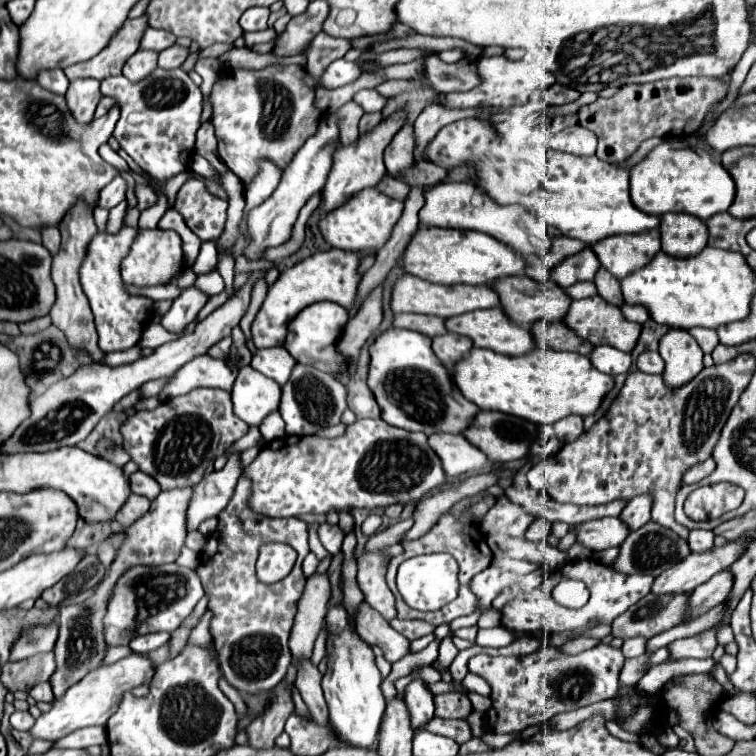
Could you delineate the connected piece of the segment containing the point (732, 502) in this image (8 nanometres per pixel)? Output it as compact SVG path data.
M715 484L711 490L695 490L687 502L687 516L693 520L719 518L725 512L739 508L743 490L729 490L727 484Z

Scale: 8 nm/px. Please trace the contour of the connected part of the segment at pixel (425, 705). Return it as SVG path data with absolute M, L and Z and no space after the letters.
M415 678L411 684L407 684L405 702L411 712L413 730L419 730L419 726L423 726L423 722L433 718L433 712L435 712L433 694L429 692L427 684L421 678Z

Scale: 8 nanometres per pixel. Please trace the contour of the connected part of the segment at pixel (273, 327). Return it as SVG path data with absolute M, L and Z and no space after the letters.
M331 248L327 252L317 252L317 254L309 256L307 260L299 262L293 268L283 270L281 276L277 278L277 282L273 286L269 286L267 298L251 324L251 334L253 334L255 346L257 348L283 346L289 322L309 304L329 300L329 302L337 302L337 304L345 306L347 310L351 310L357 302L359 282L363 278L359 274L359 264L361 264L361 260L355 252Z

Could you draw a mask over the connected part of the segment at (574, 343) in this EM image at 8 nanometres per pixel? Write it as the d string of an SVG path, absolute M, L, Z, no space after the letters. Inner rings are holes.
M537 322L533 326L533 334L541 346L553 350L569 350L583 356L591 356L595 348L591 342L577 336L565 322Z

